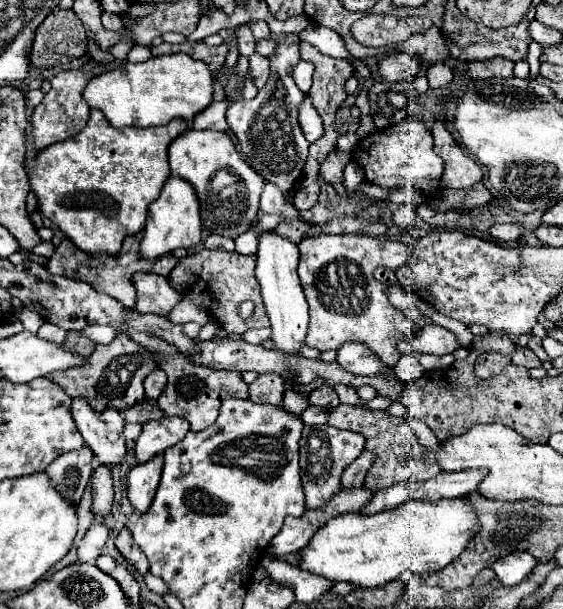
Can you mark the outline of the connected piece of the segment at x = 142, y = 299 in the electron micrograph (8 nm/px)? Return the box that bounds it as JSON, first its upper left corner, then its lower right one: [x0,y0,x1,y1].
[131,272,179,316]

